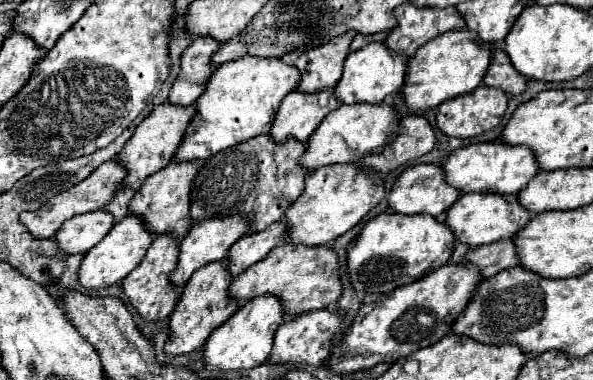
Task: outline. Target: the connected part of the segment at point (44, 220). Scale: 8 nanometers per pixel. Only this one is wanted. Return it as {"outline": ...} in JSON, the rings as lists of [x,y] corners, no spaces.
{"outline":[[[108,160],[106,164],[96,168],[86,180],[82,180],[82,184],[76,184],[74,188],[54,196],[54,200],[46,202],[40,208],[40,212],[24,212],[20,216],[20,220],[26,224],[26,228],[30,230],[30,234],[34,238],[52,238],[68,218],[78,216],[78,214],[86,214],[86,212],[92,212],[92,210],[102,210],[106,204],[110,204],[110,200],[114,200],[114,192],[124,188],[126,174],[128,172],[120,162]]]}

